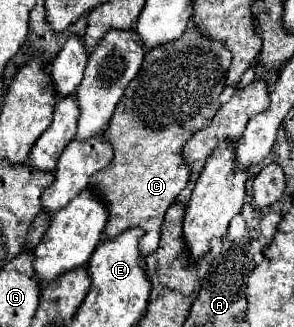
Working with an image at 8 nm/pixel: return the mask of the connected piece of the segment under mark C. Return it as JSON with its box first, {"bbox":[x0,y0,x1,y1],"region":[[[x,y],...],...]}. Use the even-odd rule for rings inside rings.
{"bbox":[92,27,232,257],"region":[[[188,27],[184,35],[168,45],[158,45],[150,49],[144,57],[140,73],[128,83],[124,97],[116,105],[116,113],[108,123],[106,137],[114,147],[112,163],[92,175],[92,185],[96,185],[96,193],[104,199],[110,209],[108,225],[104,237],[114,239],[118,233],[130,227],[144,227],[146,235],[140,239],[142,257],[154,253],[160,243],[160,227],[166,215],[166,209],[176,201],[178,193],[186,187],[190,179],[190,165],[182,155],[182,147],[196,129],[202,129],[212,121],[216,109],[220,107],[220,93],[226,87],[226,71],[230,67],[232,53],[224,45],[224,41],[216,41],[212,37],[204,37],[196,27]]]}

